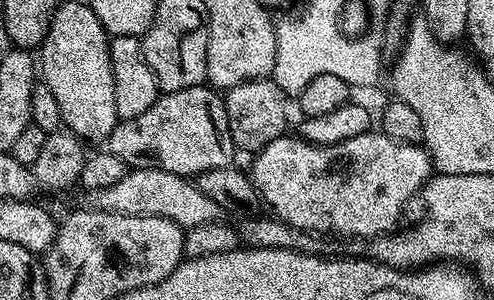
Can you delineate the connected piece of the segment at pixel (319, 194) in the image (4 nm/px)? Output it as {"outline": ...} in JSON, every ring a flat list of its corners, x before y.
{"outline":[[371,130,335,144,311,144,290,135,283,134,276,142,268,142,268,146,253,157,254,165,248,168,248,175,254,182,255,193,274,211,271,212,273,219,299,232,335,232,338,236,369,238,387,235,403,223,402,211,413,196,415,199,421,193,432,175,432,161,425,147,396,142,381,130]]}

